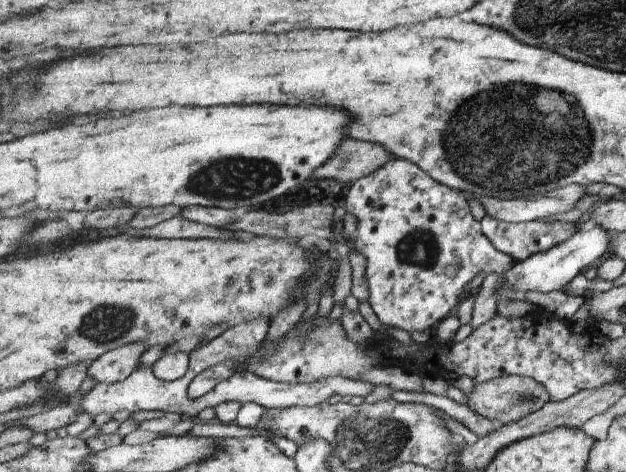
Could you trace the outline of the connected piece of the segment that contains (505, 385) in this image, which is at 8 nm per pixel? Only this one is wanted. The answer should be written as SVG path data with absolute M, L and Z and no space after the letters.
M509 375L485 383L476 383L473 392L465 394L465 397L467 398L465 404L471 410L475 410L477 414L489 420L501 420L506 425L517 424L525 417L539 412L541 407L549 401L547 390L537 380L521 375Z

